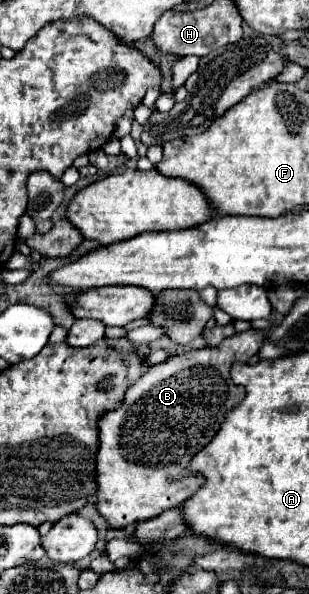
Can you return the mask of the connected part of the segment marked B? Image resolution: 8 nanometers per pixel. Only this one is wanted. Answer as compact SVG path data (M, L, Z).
M248 329L224 339L220 347L172 355L164 363L148 367L114 411L100 415L100 453L96 453L96 511L112 529L158 517L166 509L184 503L202 483L200 477L170 481L180 475L192 457L202 451L220 425L226 411L238 405L242 389L230 377L232 363L246 363L264 343L264 331Z

